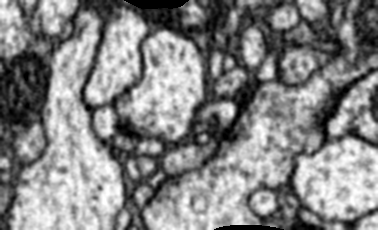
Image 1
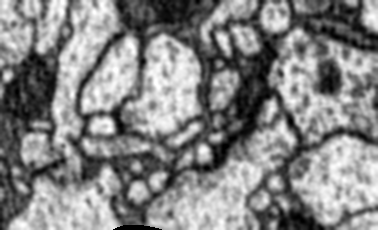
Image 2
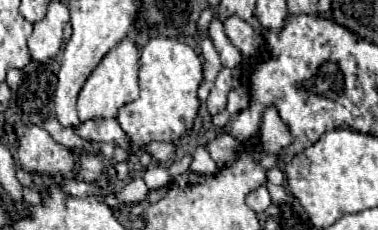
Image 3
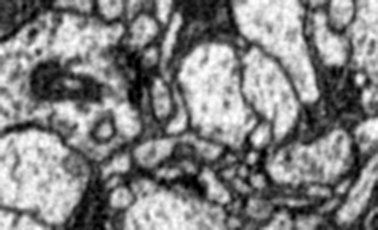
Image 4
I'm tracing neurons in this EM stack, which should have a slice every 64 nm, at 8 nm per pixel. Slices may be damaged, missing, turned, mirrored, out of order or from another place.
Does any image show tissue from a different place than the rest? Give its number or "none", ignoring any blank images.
none

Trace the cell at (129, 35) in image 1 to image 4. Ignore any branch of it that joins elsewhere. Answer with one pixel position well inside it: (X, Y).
(264, 83)

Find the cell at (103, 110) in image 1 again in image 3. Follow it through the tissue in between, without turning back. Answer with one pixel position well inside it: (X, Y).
(106, 130)

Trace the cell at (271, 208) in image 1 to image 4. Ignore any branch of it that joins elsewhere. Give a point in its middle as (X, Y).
(120, 197)

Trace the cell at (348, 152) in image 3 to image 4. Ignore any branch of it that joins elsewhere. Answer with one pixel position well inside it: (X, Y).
(28, 170)

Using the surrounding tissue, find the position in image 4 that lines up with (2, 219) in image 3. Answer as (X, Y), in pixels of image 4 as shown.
(375, 219)

